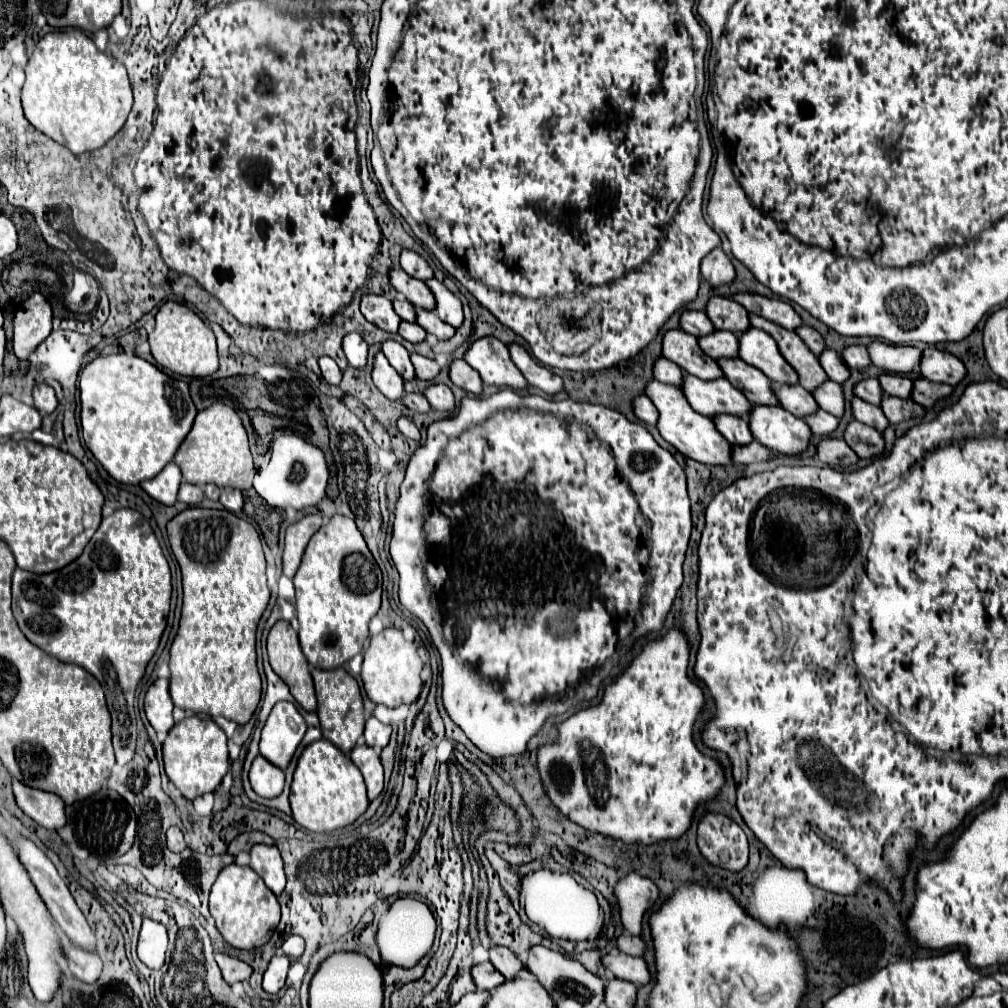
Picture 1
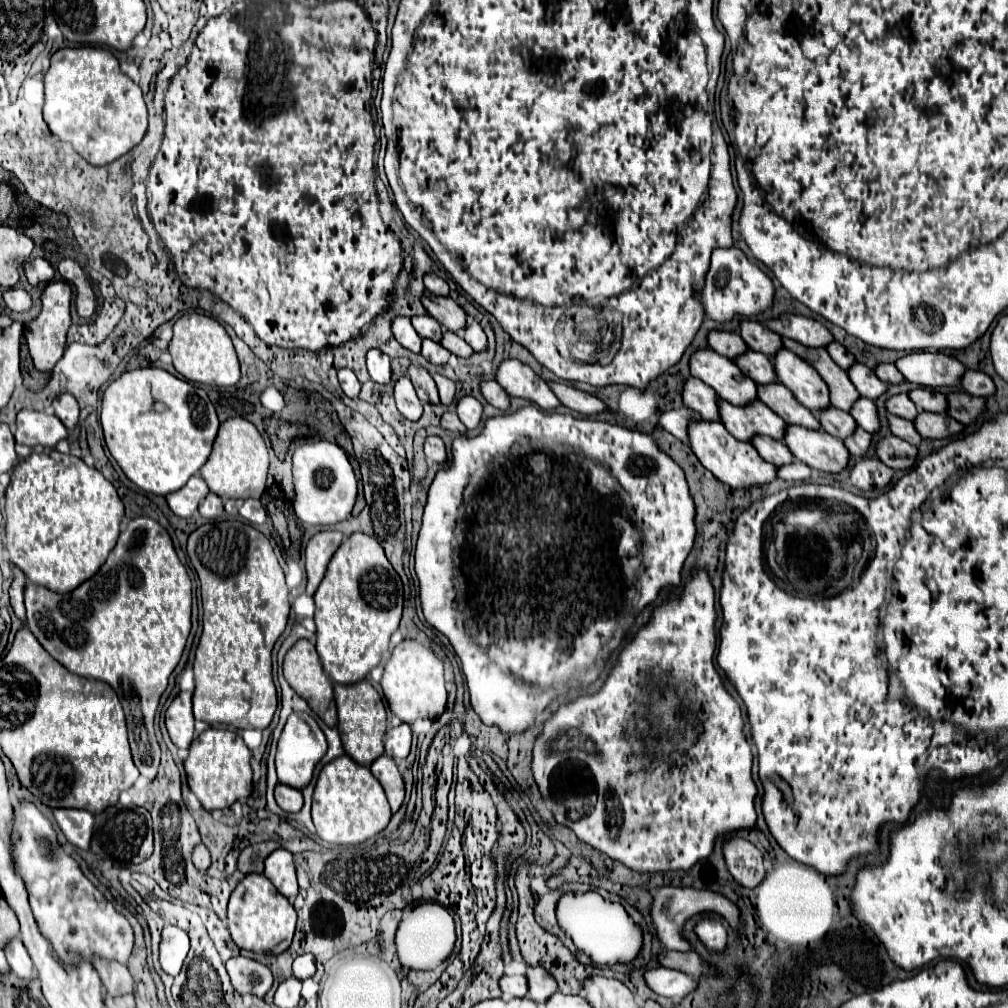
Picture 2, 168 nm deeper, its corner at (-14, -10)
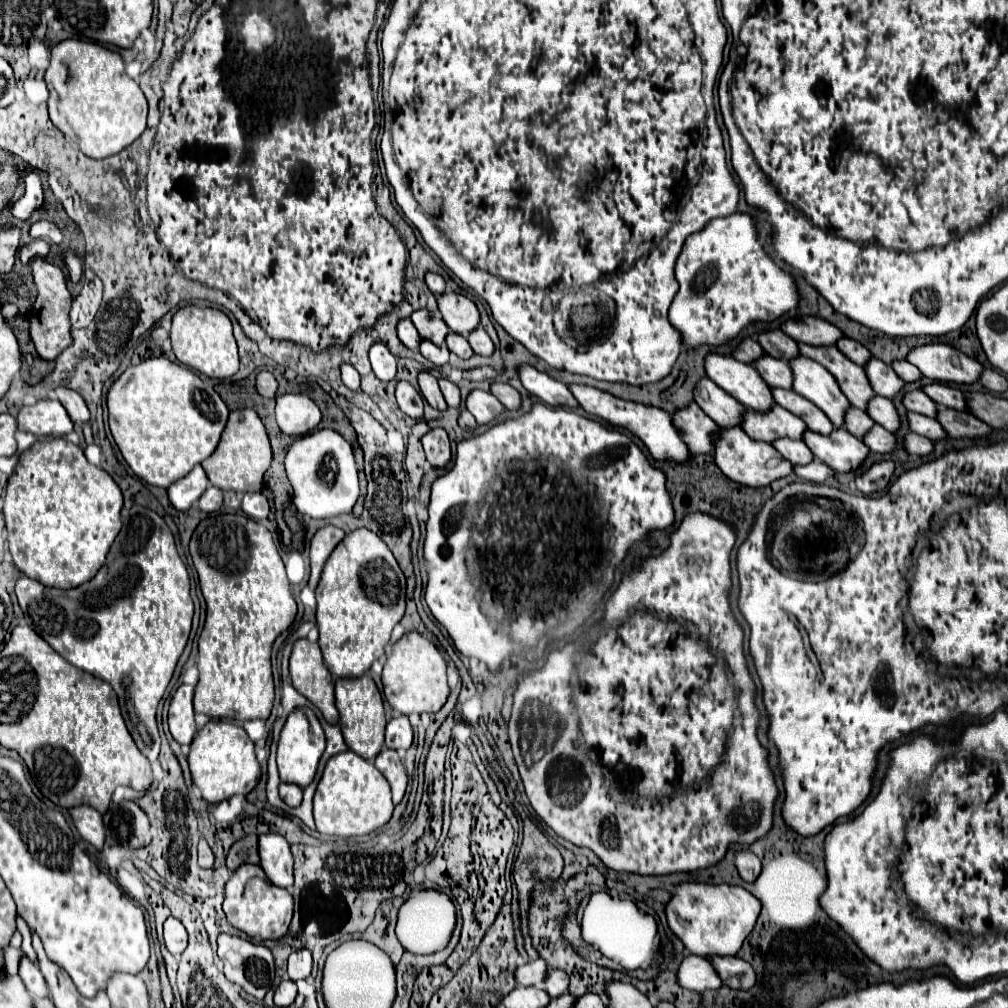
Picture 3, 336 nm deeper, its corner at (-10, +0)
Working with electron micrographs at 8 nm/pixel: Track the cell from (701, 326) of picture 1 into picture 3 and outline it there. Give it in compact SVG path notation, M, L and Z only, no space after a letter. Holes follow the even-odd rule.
M750 338L742 340L742 344L734 350L734 358L740 360L740 362L744 362L744 364L754 364L754 362L756 362L758 358L762 358L764 354L766 354L764 348L762 348L758 342L750 340Z

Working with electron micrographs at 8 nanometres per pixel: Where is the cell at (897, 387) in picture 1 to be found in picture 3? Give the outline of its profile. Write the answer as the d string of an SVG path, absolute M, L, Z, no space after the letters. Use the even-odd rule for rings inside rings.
M930 384L930 386L924 386L922 390L940 406L948 406L954 410L968 410L966 396L958 388L950 388L946 384Z

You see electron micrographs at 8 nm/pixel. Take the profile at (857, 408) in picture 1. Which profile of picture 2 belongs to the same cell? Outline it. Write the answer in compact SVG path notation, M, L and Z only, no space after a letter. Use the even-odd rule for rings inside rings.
M886 414L886 418L888 418L888 428L890 428L890 432L894 436L900 436L902 440L912 442L912 444L920 444L922 436L916 432L916 428L914 428L914 424L910 420L898 418L894 414Z

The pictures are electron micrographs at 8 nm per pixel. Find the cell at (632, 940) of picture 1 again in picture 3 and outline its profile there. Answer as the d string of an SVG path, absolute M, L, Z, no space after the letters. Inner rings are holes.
M712 956L710 960L728 988L748 990L752 988L752 984L756 984L756 970L748 962L736 956Z

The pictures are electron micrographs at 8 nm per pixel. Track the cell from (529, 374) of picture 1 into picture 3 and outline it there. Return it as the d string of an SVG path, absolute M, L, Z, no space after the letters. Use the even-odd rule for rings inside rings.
M572 384L570 390L576 396L576 400L580 402L580 406L588 414L598 416L598 418L606 420L612 426L626 428L630 434L634 434L636 438L640 438L654 460L658 460L658 462L688 462L690 450L684 444L684 440L682 440L682 432L672 424L672 414L670 412L666 412L662 408L656 408L656 406L628 402L628 400L616 398L616 396L612 396L608 392L602 392L598 388L590 388L590 386Z

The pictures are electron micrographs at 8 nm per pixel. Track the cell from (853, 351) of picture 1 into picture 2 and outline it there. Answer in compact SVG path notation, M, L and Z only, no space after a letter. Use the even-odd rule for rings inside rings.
M880 364L874 368L874 374L882 380L882 382L890 382L890 384L896 384L896 382L902 382L904 376L896 370L894 364Z

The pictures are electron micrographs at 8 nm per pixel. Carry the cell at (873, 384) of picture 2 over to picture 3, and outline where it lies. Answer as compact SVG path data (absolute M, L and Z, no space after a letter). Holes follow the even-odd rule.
M872 358L868 362L866 372L868 372L868 380L870 380L874 392L884 398L894 398L906 384L904 380L900 380L896 376L896 372L890 364L884 364L882 360L876 360L876 358Z

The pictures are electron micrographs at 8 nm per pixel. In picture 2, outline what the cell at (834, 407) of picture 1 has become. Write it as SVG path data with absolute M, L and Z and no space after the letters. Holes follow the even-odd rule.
M858 398L854 404L852 404L852 418L856 418L856 424L868 432L876 432L880 422L878 422L878 416L876 416L876 406L872 400L868 398Z

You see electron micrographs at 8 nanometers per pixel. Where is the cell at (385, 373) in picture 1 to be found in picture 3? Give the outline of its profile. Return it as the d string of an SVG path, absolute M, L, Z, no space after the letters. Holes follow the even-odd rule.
M398 382L396 384L396 400L398 400L398 406L404 414L408 414L410 418L416 418L420 420L422 414L424 414L424 400L422 396L418 394L418 390L408 384L408 382Z

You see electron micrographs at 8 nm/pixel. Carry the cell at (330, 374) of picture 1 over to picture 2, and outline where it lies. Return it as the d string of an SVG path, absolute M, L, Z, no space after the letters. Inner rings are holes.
M342 368L338 370L338 380L340 380L340 386L344 390L344 394L348 398L358 398L358 392L360 392L360 382L356 378L356 374L348 368Z

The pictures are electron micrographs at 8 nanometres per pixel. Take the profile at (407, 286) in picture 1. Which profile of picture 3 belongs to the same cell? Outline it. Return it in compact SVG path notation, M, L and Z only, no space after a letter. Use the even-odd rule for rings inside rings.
M446 292L444 296L438 298L438 308L440 308L442 318L448 324L448 328L456 334L468 336L480 324L480 312L478 312L476 304L462 294Z

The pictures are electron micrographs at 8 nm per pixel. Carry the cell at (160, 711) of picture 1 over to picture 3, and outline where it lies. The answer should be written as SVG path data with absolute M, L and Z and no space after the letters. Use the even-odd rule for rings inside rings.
M182 684L168 710L168 726L174 736L174 740L182 746L190 746L196 734L196 722L194 722L194 710L192 710L192 696L194 688L188 684Z

